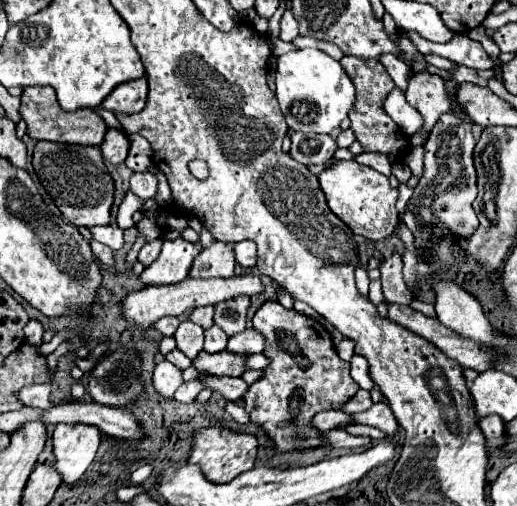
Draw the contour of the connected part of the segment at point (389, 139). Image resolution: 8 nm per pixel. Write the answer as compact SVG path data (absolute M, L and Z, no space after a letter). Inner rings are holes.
M342 57L340 65L344 67L344 71L348 73L348 77L352 79L354 87L356 87L356 101L354 107L350 109L348 117L352 121L350 129L354 131L356 139L360 141L364 151L374 151L374 153L384 153L388 155L390 163L396 165L402 155L408 151L408 137L400 131L400 127L392 121L392 117L384 111L384 101L392 91L392 79L386 73L382 63L368 63L364 59L356 59L356 57Z

